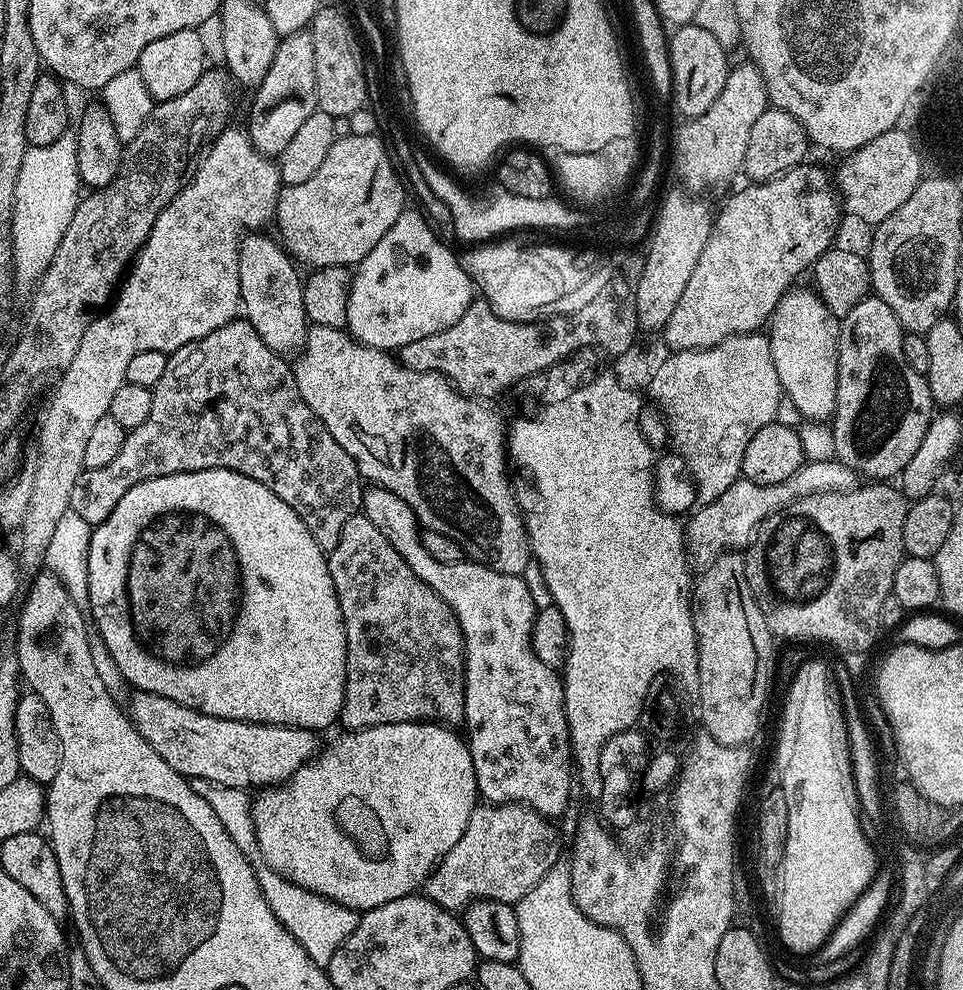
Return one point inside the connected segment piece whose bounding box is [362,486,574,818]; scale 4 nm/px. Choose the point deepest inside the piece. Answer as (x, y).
(517, 735)

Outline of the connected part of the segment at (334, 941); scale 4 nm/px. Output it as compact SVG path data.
M265 866L256 868L256 877L270 910L274 910L274 918L278 918L280 925L300 943L306 954L310 954L310 958L319 968L327 969L330 958L334 958L334 950L338 950L338 946L342 946L342 942L346 942L346 938L354 934L361 913L335 904L310 890L294 886Z

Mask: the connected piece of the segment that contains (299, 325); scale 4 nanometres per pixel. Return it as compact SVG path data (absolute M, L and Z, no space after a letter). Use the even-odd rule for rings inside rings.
M248 234L240 241L240 253L238 254L238 282L240 283L240 302L242 312L254 326L258 338L270 346L272 352L278 352L281 356L288 358L299 353L304 346L304 340L308 337L310 321L304 309L304 285L302 276L296 273L297 265L283 247L278 246L277 241L268 234Z

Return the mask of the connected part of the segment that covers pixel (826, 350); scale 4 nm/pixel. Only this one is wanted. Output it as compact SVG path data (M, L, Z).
M800 287L789 290L772 312L766 332L770 358L774 358L781 391L794 402L800 417L808 422L828 422L836 415L840 326L837 317L813 291Z

